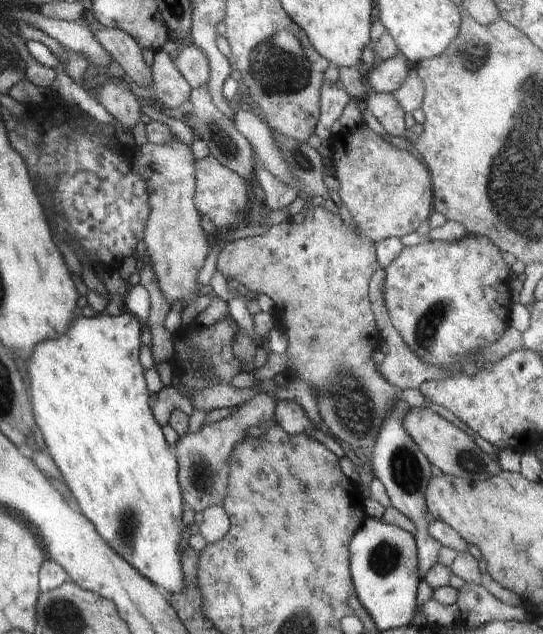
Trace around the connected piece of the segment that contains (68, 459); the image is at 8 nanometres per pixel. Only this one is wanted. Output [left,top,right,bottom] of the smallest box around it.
[29,312,185,594]

